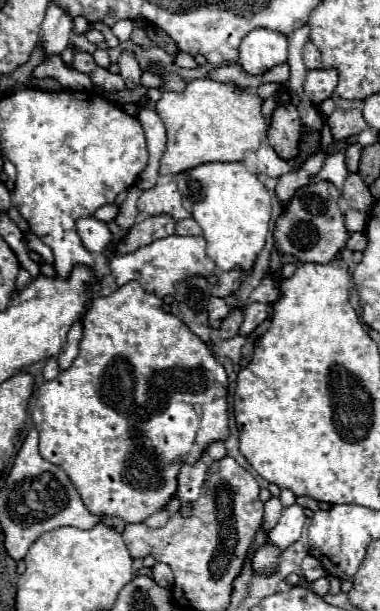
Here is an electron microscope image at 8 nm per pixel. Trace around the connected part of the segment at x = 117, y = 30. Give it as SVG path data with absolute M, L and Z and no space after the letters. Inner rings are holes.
M122 19L122 21L118 21L118 23L112 27L112 33L120 39L120 43L124 43L124 41L130 41L132 29L134 29L134 23L128 21L128 19Z

